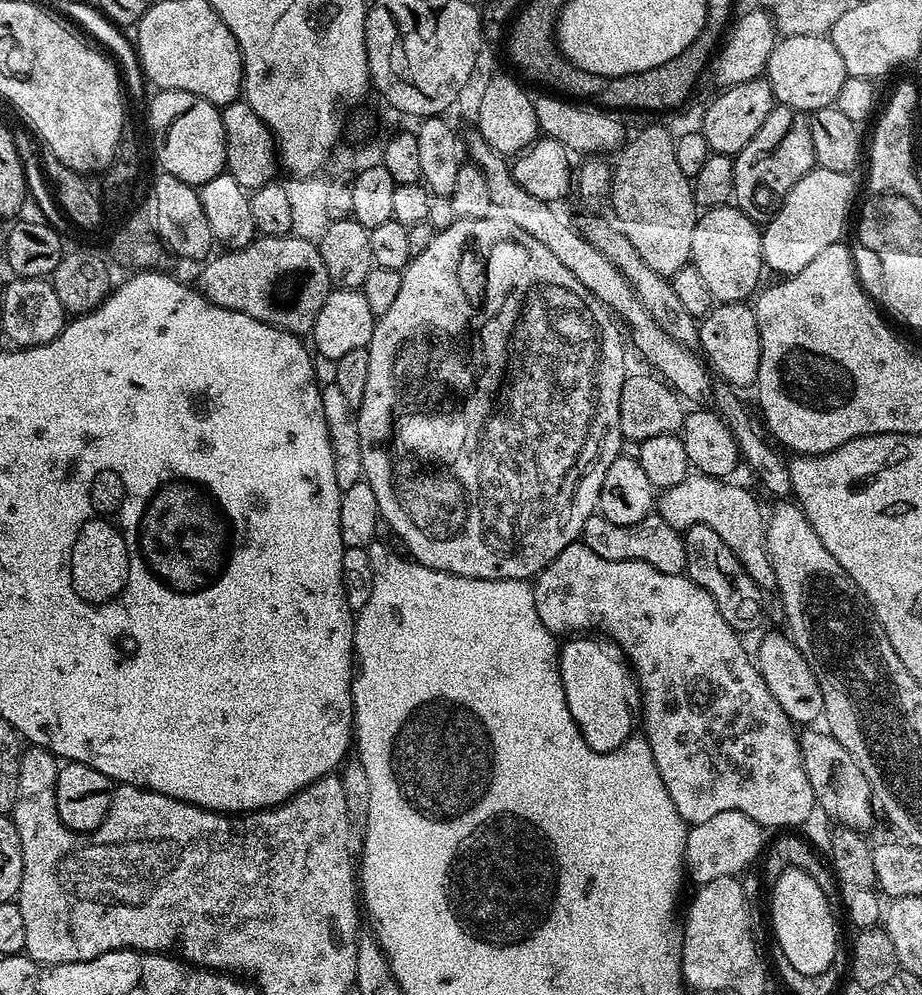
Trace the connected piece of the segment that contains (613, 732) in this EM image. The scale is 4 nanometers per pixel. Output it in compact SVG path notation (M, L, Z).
M584 634L579 638L568 638L565 642L563 641L562 647L558 652L558 659L560 661L560 681L562 682L562 686L564 687L564 693L566 694L566 702L570 706L570 712L572 717L574 718L574 722L580 728L580 734L583 736L584 740L591 746L595 751L598 752L611 752L613 748L620 747L621 744L624 743L625 740L629 739L633 735L632 732L632 723L637 723L638 713L642 708L642 693L640 690L640 685L634 675L633 669L630 667L629 661L626 659L624 655L624 651L620 648L619 644L616 643L615 640L611 638L599 638L600 640L595 640L595 635L592 634Z

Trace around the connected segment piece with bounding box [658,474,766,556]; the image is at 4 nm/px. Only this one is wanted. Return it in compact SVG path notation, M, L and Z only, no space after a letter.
M689 474L685 476L682 482L678 482L673 488L667 489L661 495L664 496L661 500L659 497L659 519L665 520L670 527L677 530L687 530L693 528L696 524L705 524L720 533L720 537L726 542L726 546L730 546L730 550L735 556L740 552L742 554L750 554L748 542L756 542L758 538L766 538L766 520L763 515L760 517L760 508L756 505L756 500L746 489L739 488L736 484L728 483L732 482L725 482L723 479L715 476L703 474Z

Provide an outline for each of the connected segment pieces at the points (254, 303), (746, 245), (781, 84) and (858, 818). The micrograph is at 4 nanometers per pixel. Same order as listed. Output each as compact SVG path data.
M293 234L260 236L245 248L222 252L218 260L205 270L202 286L200 285L201 293L212 304L234 312L246 313L256 320L296 334L307 333L314 326L316 314L320 311L331 288L332 279L319 247L315 243Z
M736 206L709 208L697 219L691 263L698 274L702 274L702 282L706 282L710 294L717 301L744 302L749 299L748 295L751 297L757 291L760 268L765 267L764 253L760 250L761 239L761 229L756 229L748 214Z
M827 35L820 36L784 36L770 54L766 79L772 87L772 94L777 105L793 108L805 114L817 112L820 108L833 107L838 98L838 90L842 90L842 82L846 82L848 71L846 62L842 62L842 54L838 54L838 46Z
M804 730L799 733L800 753L802 754L802 766L810 778L810 786L814 790L814 798L817 805L828 816L833 816L837 825L845 828L854 828L857 830L868 830L872 824L872 808L874 812L874 797L872 787L862 774L862 766L838 742L832 737L831 732L821 730L821 732L812 732L816 730Z

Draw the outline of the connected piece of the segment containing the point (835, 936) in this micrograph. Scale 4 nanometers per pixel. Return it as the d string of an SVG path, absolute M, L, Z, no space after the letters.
M785 867L785 872L772 888L772 932L776 935L776 948L790 960L792 966L809 977L817 977L829 971L840 948L840 932L836 929L836 916L832 913L829 893L814 878L800 868Z

